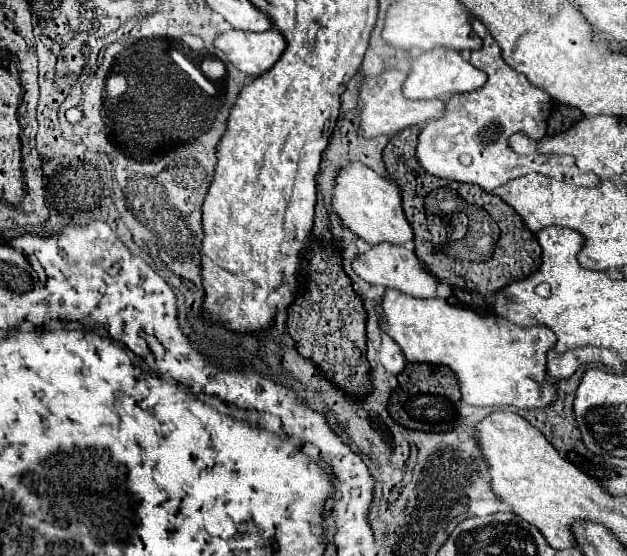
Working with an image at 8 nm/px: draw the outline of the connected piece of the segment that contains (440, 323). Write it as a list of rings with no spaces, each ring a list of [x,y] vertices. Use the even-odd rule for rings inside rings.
[[[388,288],[382,302],[388,336],[404,350],[408,362],[442,364],[456,372],[462,400],[474,406],[516,406],[516,408],[546,408],[556,400],[556,384],[546,372],[546,352],[556,344],[556,336],[546,326],[520,328],[506,318],[494,314],[484,316],[466,308],[448,304],[444,298],[412,298],[404,292]]]

